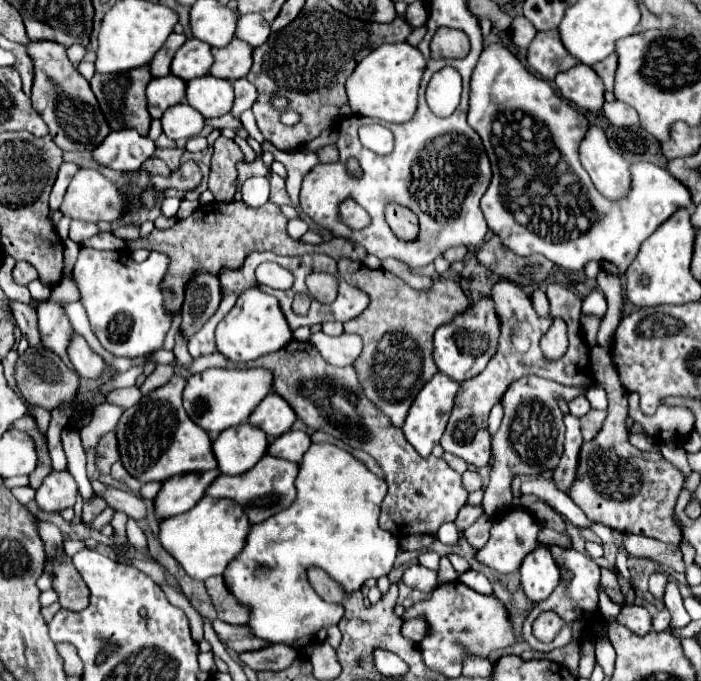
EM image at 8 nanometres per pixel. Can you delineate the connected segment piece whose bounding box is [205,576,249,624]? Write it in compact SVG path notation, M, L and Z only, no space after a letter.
M223 576L207 578L205 586L207 586L207 592L215 604L219 620L229 622L229 624L247 624L249 608L245 604L239 604L239 600L227 590Z

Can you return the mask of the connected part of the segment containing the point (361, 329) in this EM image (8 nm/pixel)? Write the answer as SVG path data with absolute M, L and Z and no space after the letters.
M341 258L337 264L341 278L365 288L371 298L369 308L361 312L361 316L343 324L345 332L359 334L365 344L357 364L353 364L361 376L365 396L369 396L369 400L373 400L393 424L403 426L413 398L439 372L431 356L435 328L463 312L469 306L469 298L453 280L437 278L429 290L413 290L389 270L371 270L349 258Z

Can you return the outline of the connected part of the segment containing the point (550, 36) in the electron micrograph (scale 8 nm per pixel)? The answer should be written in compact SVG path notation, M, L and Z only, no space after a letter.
M549 30L549 32L537 32L533 38L529 52L527 52L527 62L533 72L537 72L545 80L553 80L559 72L565 72L573 66L579 64L575 56L569 56L567 48L561 42L559 30Z

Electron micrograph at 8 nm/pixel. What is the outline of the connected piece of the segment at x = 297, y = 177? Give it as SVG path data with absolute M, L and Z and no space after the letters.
M267 141L263 142L262 149L264 152L271 152L275 156L275 160L281 161L285 166L287 170L287 193L292 203L299 206L299 193L303 176L319 163L316 152L302 153L298 151L295 154L290 154L277 150L273 144Z

